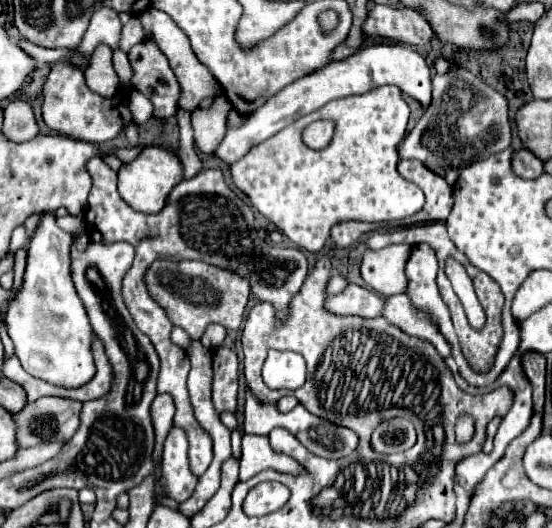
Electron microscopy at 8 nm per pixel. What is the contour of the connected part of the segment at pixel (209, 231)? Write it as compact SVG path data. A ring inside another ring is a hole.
M93 156L87 162L87 170L93 180L93 186L87 198L87 212L85 212L87 234L95 242L97 238L99 242L105 242L105 244L123 240L135 248L133 266L127 270L123 278L123 286L121 286L125 306L133 314L137 328L145 336L149 336L149 340L153 342L159 354L161 370L157 378L157 392L169 392L173 396L175 406L177 406L173 426L181 426L187 430L191 472L195 476L201 476L212 461L212 440L197 422L191 400L189 400L189 392L187 392L189 358L183 348L175 346L169 340L169 332L173 324L165 316L165 310L159 308L159 304L153 302L153 298L147 294L143 274L155 258L203 260L213 266L233 270L249 280L251 292L255 294L255 298L259 302L269 302L275 308L277 320L283 322L289 316L291 298L301 288L309 272L308 261L301 249L277 248L277 245L269 245L263 238L259 238L251 222L255 220L251 206L245 204L235 192L229 190L229 186L223 180L221 170L207 168L207 170L201 170L191 180L183 180L179 186L175 186L169 192L165 208L157 214L141 214L141 212L135 212L129 204L125 204L115 186L117 172L113 172L99 156ZM97 224L99 224L99 230L97 230Z

